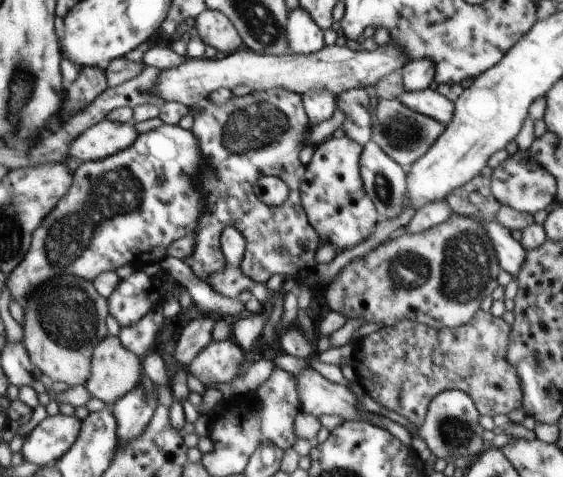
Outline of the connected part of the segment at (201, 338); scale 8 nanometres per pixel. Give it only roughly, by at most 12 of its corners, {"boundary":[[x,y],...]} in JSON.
{"boundary":[[202,314],[179,330],[171,354],[187,369],[212,341],[217,317]]}

